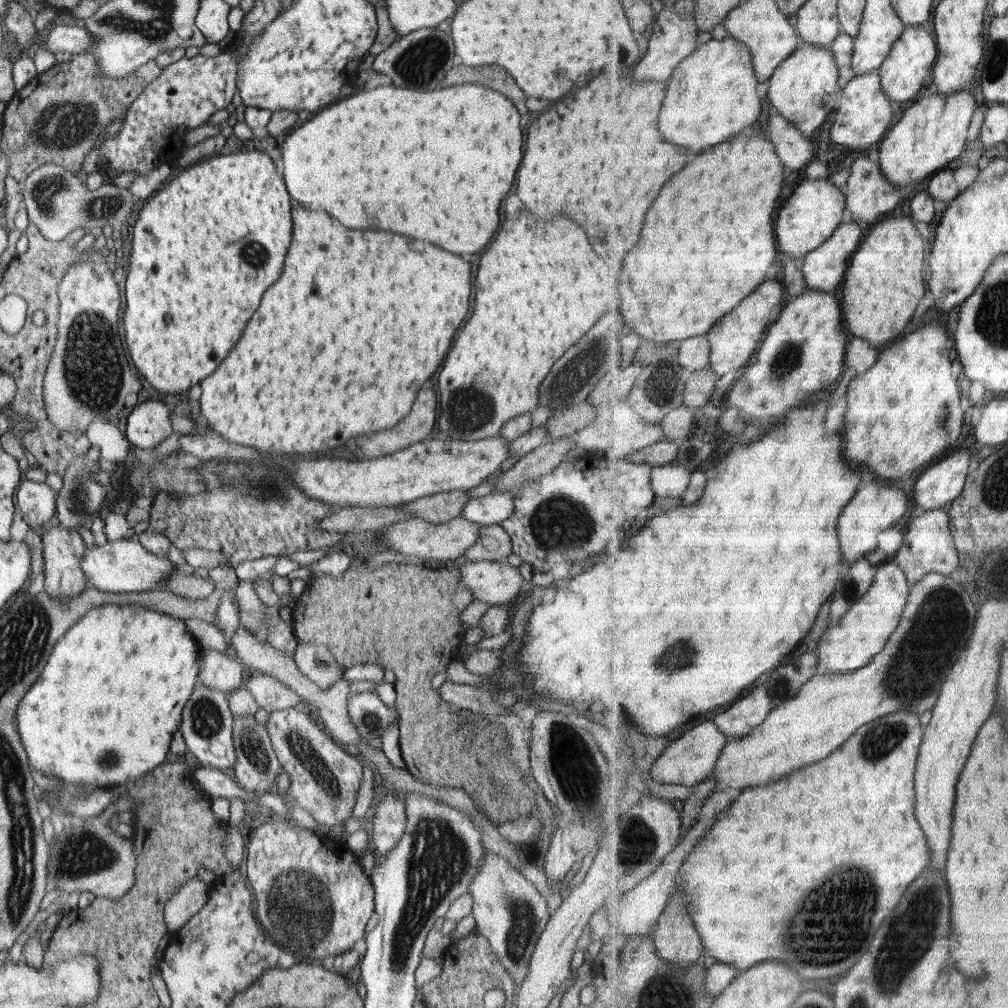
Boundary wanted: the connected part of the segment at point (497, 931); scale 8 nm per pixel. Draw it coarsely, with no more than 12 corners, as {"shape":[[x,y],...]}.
{"shape":[[485,849],[469,886],[478,932],[514,984],[551,915],[507,858]]}

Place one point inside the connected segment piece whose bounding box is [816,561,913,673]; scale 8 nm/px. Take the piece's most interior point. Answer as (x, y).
(865, 632)

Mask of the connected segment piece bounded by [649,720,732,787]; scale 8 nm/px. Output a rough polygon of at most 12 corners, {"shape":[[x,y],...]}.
{"shape":[[714,720],[667,748],[649,777],[695,787],[732,738]]}

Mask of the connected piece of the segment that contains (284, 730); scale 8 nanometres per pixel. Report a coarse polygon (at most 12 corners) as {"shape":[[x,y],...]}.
{"shape":[[300,710],[266,727],[287,802],[340,830],[361,760]]}

